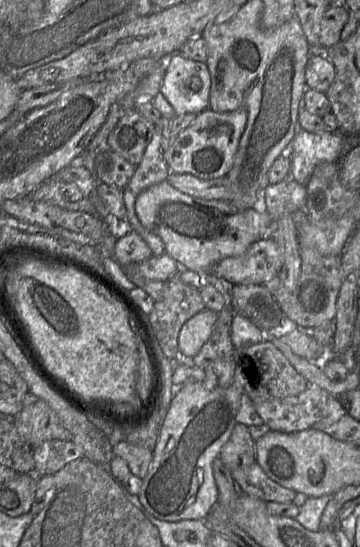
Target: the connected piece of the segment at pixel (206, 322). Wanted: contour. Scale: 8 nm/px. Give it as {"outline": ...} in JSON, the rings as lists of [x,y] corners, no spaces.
{"outline":[[[205,308],[187,320],[178,335],[180,355],[194,357],[208,341],[217,318],[218,313]]]}

